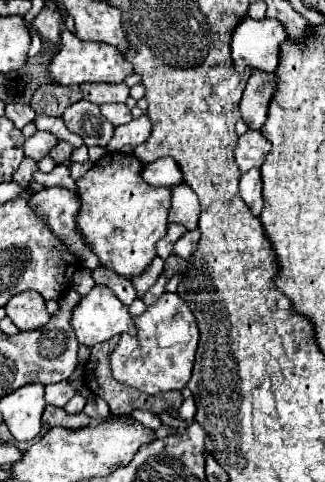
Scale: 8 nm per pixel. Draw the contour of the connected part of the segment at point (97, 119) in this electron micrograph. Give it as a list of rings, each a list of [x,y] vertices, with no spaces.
[[[86,100],[70,104],[62,120],[70,132],[86,138],[86,146],[106,146],[114,132],[114,126],[100,114],[100,108]]]

